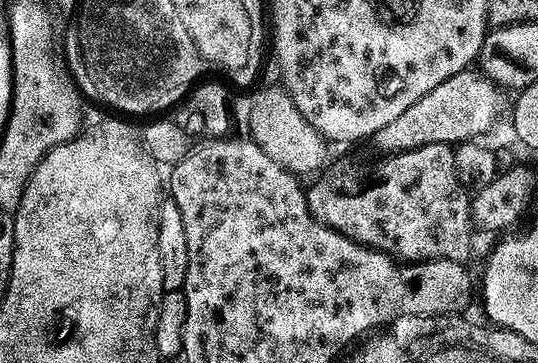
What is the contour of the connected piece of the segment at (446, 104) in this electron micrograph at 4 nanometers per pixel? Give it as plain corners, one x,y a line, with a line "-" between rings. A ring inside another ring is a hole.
466,70
439,82
435,90
423,94
419,102
407,106
399,118
387,122
379,134
379,140
391,146
394,151
418,148
424,144
456,145
458,142
477,140
484,132
489,132
497,124
501,115
506,115
506,93
501,85
496,84
490,76
480,70
-
474,71
474,72
473,72

